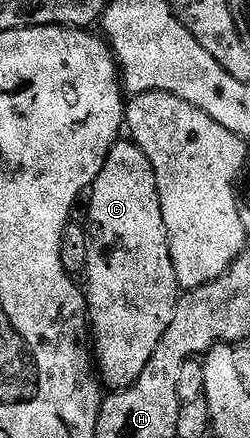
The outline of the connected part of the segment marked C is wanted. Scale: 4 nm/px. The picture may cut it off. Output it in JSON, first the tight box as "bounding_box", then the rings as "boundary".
{"bounding_box":[84,139,180,391],"boundary":[[[130,139],[119,140],[117,145],[112,146],[108,159],[102,162],[102,170],[98,172],[98,178],[95,179],[92,188],[89,190],[89,195],[92,199],[92,207],[90,208],[90,220],[88,222],[88,261],[84,274],[84,282],[86,281],[84,292],[88,310],[88,325],[92,330],[92,353],[96,358],[96,372],[101,384],[107,390],[121,391],[133,387],[136,379],[140,379],[140,371],[144,371],[144,367],[148,367],[148,359],[152,359],[152,351],[156,351],[156,343],[160,343],[168,323],[172,323],[172,315],[174,314],[174,308],[178,305],[180,290],[176,279],[176,271],[172,267],[172,255],[170,254],[170,244],[166,238],[164,215],[162,214],[160,195],[156,187],[156,175],[148,155],[144,155],[141,147],[135,145],[133,140]]]}

